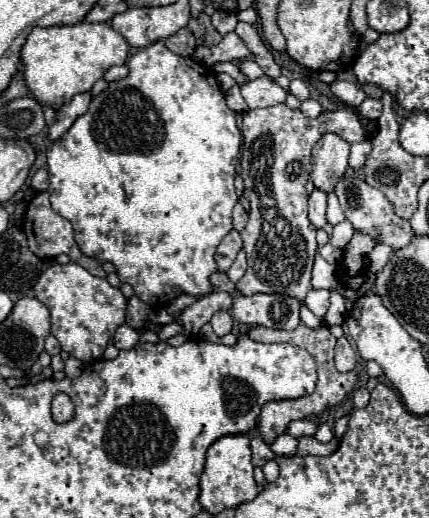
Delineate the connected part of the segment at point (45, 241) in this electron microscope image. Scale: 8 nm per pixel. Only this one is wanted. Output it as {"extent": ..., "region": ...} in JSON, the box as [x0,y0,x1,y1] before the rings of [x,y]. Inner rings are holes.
{"extent":[24,191,106,277],"region":[[[44,191],[44,193],[38,193],[38,195],[32,199],[32,203],[28,205],[26,221],[24,221],[24,229],[26,229],[24,233],[26,233],[26,237],[28,237],[30,251],[36,253],[38,257],[56,257],[56,255],[60,255],[60,253],[66,253],[74,263],[86,267],[92,275],[96,275],[96,277],[106,277],[102,265],[100,265],[96,259],[86,257],[86,255],[80,253],[80,249],[78,249],[76,243],[74,243],[74,229],[72,229],[70,221],[64,219],[64,217],[60,217],[60,215],[50,207],[50,199],[48,199],[48,197],[50,197],[50,195],[48,195],[46,191]]]}

